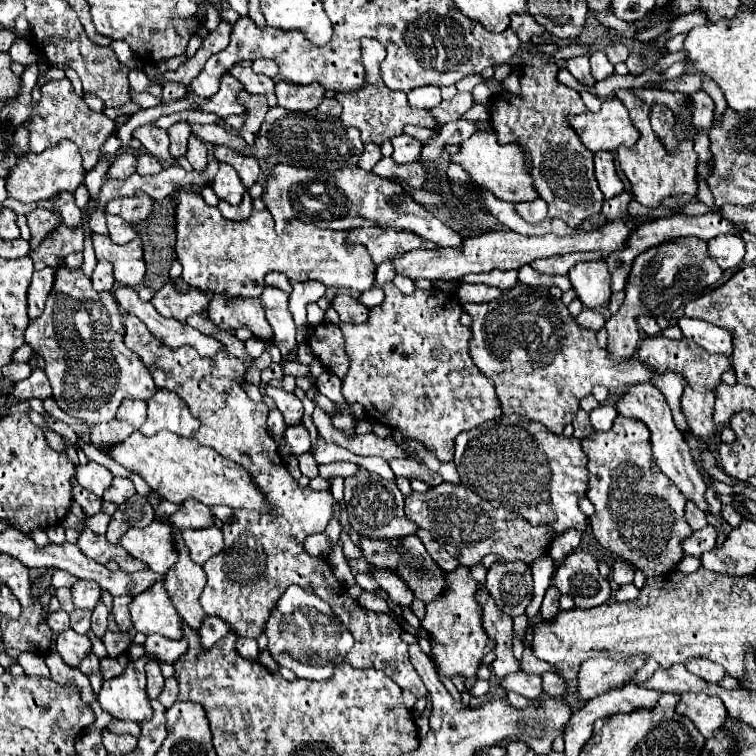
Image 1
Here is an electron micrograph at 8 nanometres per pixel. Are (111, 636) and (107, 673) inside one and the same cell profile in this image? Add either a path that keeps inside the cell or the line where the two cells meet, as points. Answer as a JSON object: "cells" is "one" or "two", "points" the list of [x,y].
{"cells":"two","points":[[108,656],[116,658],[127,654]]}

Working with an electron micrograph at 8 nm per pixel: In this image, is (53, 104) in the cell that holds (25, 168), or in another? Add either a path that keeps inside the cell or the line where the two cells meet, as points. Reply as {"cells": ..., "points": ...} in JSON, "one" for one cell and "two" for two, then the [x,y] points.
{"cells":"two","points":[[30,152],[41,153],[46,149],[59,145],[62,141],[72,141],[73,144],[78,146],[83,159],[84,169],[87,172]]}

